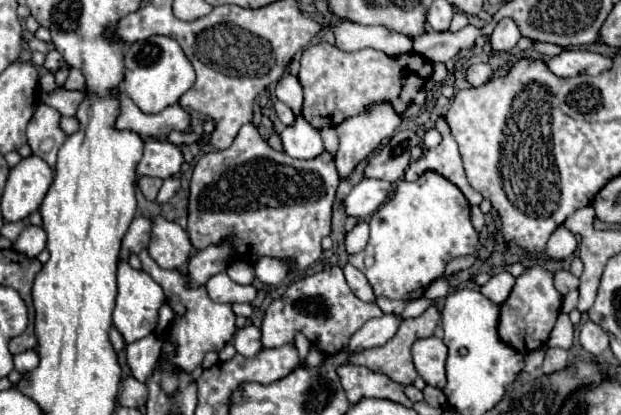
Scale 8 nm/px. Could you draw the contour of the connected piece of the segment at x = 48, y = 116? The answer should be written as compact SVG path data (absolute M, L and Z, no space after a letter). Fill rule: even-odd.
M41 103L33 115L33 119L29 121L29 127L27 127L27 139L29 139L29 145L33 149L33 155L39 155L41 159L45 159L49 163L49 167L55 167L55 159L57 159L57 149L63 145L63 141L67 139L67 135L59 129L59 111L57 109L51 109L49 105ZM43 139L53 139L55 145L49 153L43 153L39 149L39 143Z

